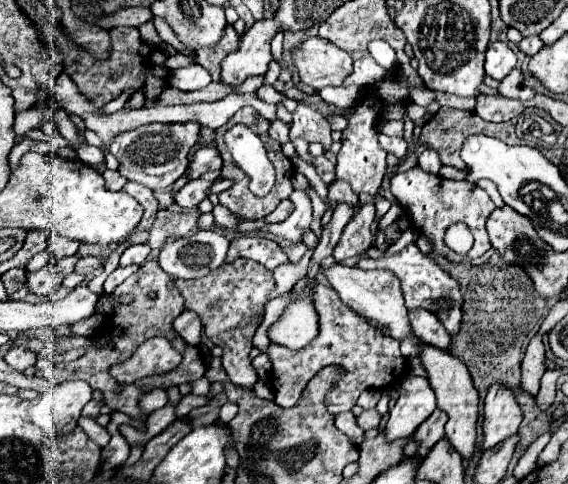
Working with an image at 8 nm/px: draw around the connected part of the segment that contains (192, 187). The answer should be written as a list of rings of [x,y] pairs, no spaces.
[[[190,180],[188,184],[184,184],[176,194],[174,194],[174,202],[186,210],[196,208],[204,198],[206,198],[206,190],[208,190],[208,182],[204,180]]]

